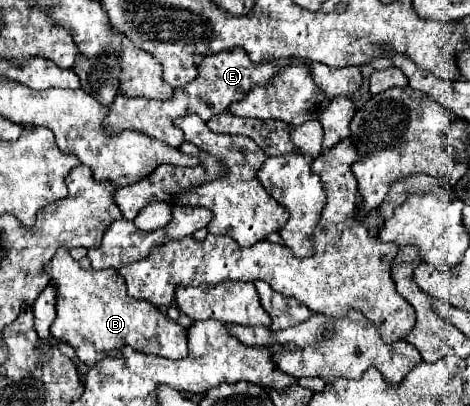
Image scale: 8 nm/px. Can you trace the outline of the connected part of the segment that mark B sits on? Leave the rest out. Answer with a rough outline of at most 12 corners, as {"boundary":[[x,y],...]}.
{"boundary":[[67,249],[51,335],[93,367],[125,345],[167,359],[187,329],[129,299],[115,269],[81,269]]}

